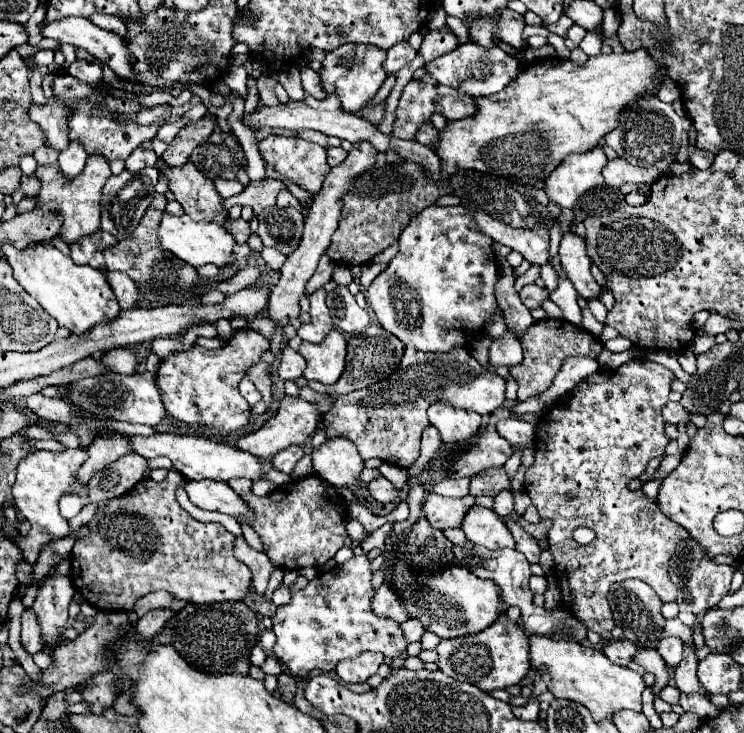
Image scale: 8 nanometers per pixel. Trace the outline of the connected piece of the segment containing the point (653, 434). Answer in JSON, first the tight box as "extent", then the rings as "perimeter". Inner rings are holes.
{"extent":[524,360,688,634],"perimeter":[[[630,360],[616,370],[598,370],[578,382],[568,396],[544,412],[536,424],[536,454],[534,464],[526,470],[524,490],[540,518],[552,522],[548,530],[548,544],[554,556],[554,574],[560,584],[562,606],[584,622],[588,630],[598,634],[614,628],[614,618],[610,606],[606,604],[606,594],[614,582],[628,578],[644,580],[662,602],[674,602],[678,594],[676,586],[672,586],[668,578],[668,560],[680,540],[688,538],[688,532],[666,518],[656,502],[650,502],[642,490],[628,490],[628,480],[638,478],[652,458],[664,454],[664,448],[670,442],[664,432],[666,422],[662,418],[662,408],[668,404],[670,384],[674,378],[676,376],[666,366],[650,360]],[[568,492],[576,494],[576,498],[568,500]],[[578,526],[592,528],[596,532],[594,542],[588,546],[576,544],[572,532]]]}

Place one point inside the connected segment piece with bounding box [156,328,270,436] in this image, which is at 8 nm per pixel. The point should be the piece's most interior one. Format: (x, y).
(199, 386)

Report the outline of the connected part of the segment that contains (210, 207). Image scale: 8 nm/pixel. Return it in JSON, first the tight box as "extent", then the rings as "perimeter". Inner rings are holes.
{"extent":[158,158,228,224],"perimeter":[[[158,158],[158,170],[160,176],[168,180],[170,192],[190,218],[224,224],[228,212],[222,208],[222,196],[214,188],[214,182],[206,178],[192,162],[172,168]]]}

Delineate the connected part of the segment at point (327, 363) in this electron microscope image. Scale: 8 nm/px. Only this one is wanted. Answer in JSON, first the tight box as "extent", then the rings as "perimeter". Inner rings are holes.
{"extent":[298,330,346,384],"perimeter":[[[332,330],[324,342],[310,344],[302,342],[298,350],[308,366],[304,370],[306,380],[316,380],[322,384],[334,384],[336,378],[340,378],[344,370],[344,358],[346,358],[346,338],[338,330]]]}

